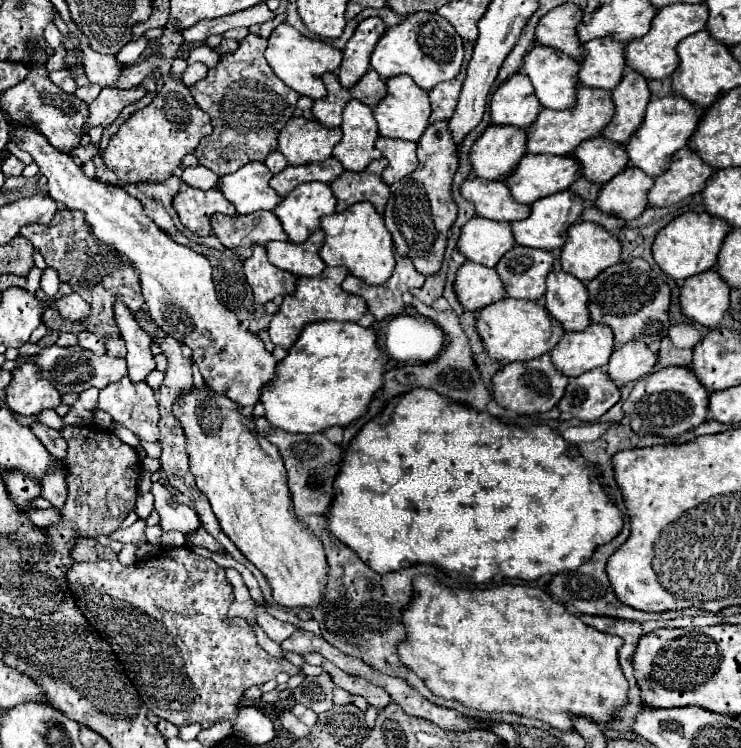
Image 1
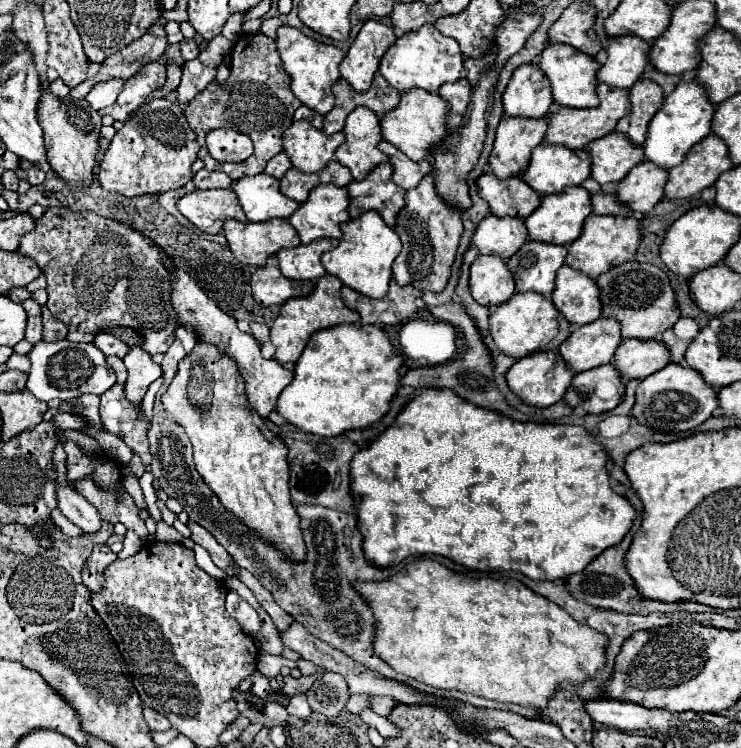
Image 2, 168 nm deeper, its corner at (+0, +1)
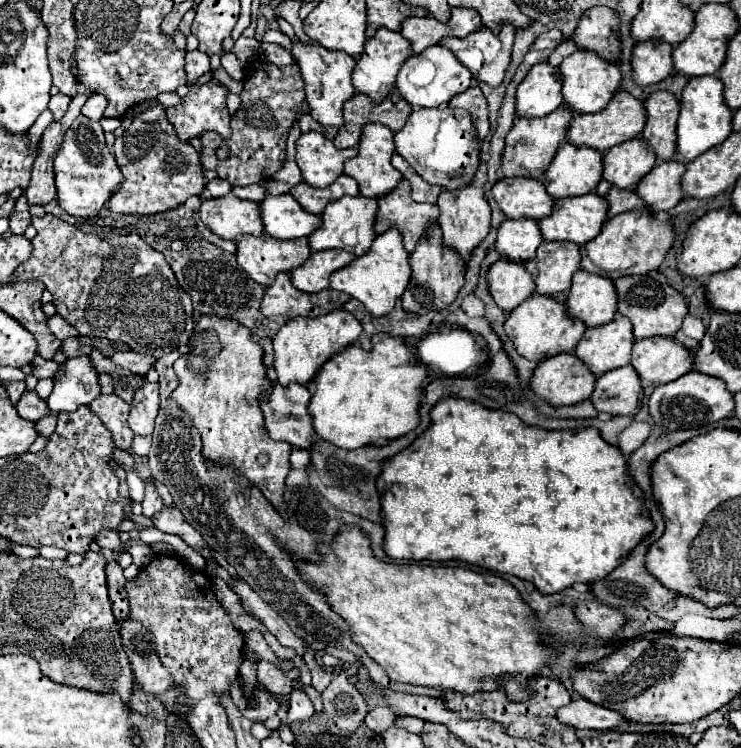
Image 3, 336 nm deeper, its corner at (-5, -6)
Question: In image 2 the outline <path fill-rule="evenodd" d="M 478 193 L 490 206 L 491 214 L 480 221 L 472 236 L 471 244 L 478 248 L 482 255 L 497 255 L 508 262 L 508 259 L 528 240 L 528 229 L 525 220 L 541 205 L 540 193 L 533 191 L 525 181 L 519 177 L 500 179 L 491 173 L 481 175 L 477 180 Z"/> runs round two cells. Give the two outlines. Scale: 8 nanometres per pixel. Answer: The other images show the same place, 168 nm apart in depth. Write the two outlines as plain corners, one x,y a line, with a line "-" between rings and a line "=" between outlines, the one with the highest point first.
491,173
477,180
478,193
490,206
491,214
526,220
541,205
540,193
519,177
500,179
=
488,214
476,228
471,244
474,244
482,255
497,255
508,262
508,259
524,245
528,238
528,229
525,227
524,219
511,218
510,216
498,217
498,215

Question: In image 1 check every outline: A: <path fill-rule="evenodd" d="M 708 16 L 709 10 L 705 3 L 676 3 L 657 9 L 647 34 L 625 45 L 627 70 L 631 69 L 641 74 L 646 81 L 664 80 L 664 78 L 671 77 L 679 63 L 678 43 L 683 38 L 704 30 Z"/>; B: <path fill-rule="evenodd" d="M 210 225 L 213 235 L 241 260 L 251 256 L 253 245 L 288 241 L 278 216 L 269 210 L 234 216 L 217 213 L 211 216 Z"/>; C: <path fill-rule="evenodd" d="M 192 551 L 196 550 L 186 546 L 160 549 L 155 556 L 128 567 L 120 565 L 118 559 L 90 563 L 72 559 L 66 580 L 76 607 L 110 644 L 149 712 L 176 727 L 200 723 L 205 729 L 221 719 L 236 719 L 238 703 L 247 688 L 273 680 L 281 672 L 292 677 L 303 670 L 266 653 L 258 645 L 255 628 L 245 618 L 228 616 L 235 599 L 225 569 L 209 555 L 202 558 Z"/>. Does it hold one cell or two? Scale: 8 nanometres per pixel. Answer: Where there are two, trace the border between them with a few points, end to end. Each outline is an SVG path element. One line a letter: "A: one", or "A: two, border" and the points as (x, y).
A: one
B: one
C: one

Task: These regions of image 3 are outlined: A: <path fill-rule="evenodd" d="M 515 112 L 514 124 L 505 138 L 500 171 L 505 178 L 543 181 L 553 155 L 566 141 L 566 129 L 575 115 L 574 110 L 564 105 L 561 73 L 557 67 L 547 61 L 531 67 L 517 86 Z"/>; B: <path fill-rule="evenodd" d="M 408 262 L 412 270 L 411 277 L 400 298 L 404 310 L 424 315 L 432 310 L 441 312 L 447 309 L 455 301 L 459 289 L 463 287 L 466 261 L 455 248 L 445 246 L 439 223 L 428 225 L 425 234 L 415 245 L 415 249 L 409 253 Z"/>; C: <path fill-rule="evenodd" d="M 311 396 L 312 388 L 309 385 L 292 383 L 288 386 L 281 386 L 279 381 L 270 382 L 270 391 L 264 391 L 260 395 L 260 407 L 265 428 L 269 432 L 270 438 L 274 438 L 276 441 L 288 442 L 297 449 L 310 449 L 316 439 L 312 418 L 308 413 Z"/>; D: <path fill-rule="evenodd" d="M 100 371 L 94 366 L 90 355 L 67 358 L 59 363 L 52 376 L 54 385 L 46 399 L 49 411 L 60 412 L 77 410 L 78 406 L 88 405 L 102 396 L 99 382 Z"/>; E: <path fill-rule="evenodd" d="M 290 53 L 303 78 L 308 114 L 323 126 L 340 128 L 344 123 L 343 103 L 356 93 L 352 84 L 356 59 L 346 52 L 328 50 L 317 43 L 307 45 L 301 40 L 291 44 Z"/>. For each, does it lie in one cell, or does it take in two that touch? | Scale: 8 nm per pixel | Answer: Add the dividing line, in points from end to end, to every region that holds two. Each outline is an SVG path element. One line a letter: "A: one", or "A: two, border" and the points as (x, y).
A: two, border (563, 105), (561, 104), (542, 117), (516, 117)
B: one
C: one
D: one
E: one

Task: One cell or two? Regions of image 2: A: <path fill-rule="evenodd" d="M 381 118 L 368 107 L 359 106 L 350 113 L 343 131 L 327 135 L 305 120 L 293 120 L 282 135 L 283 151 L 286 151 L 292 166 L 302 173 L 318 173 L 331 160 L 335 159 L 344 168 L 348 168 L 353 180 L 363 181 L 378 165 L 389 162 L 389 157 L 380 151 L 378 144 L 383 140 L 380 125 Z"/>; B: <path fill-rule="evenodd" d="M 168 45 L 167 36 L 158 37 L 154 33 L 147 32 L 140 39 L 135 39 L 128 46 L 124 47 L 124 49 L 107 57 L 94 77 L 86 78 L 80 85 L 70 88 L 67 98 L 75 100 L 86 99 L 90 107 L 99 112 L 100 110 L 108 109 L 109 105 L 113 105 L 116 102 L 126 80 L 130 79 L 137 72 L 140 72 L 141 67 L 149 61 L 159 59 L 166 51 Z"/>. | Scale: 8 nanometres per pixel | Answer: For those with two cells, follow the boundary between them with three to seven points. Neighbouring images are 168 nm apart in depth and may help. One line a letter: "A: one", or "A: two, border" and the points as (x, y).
A: two, border (343, 131), (344, 142), (334, 152), (334, 158)
B: two, border (125, 81), (121, 78), (110, 78), (101, 81), (84, 98)

